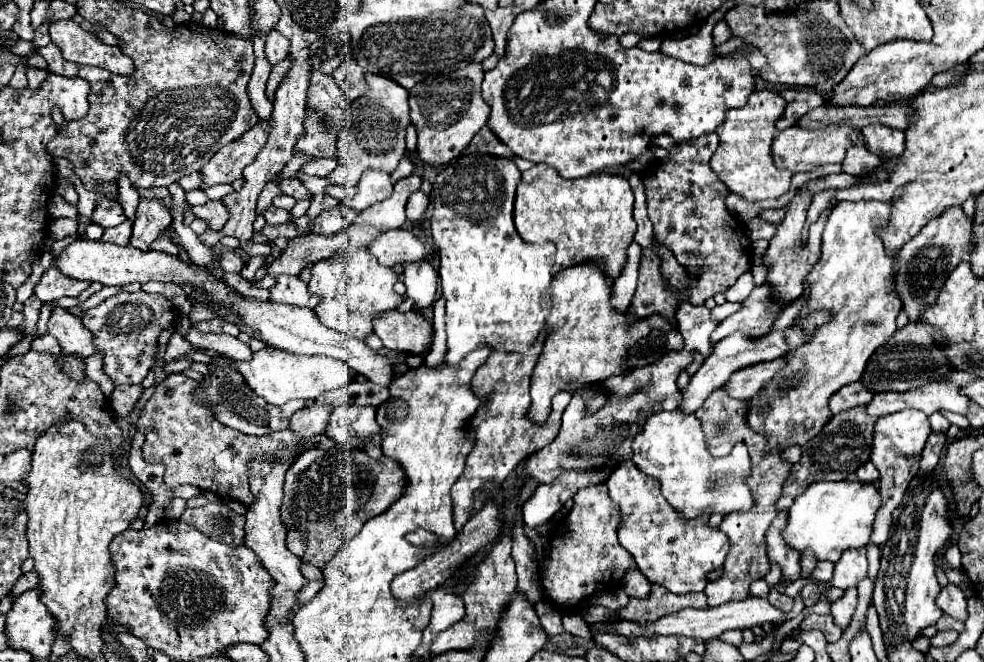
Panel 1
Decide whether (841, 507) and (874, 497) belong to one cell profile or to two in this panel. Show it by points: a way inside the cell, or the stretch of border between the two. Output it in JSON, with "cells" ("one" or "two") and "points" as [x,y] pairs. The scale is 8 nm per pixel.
{"cells":"one","points":[[858,502]]}

